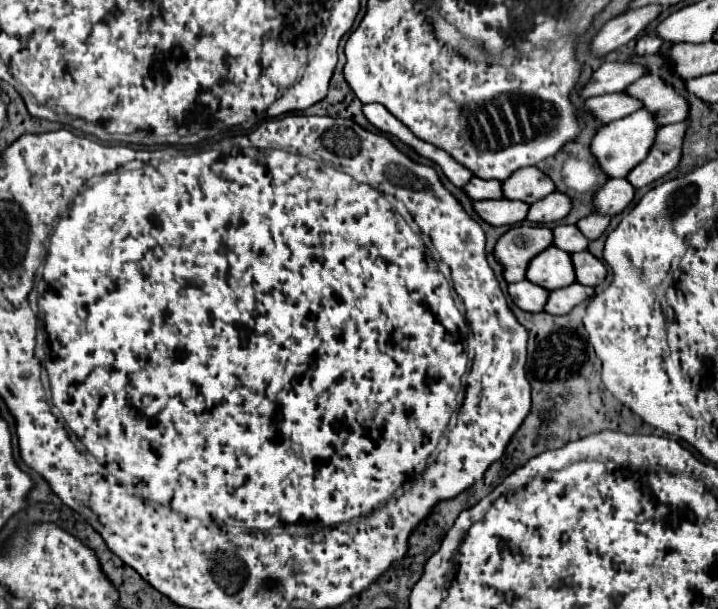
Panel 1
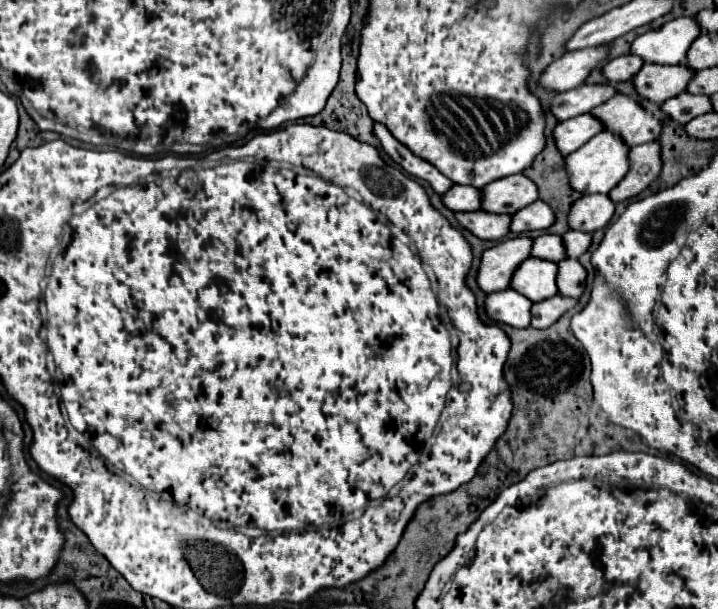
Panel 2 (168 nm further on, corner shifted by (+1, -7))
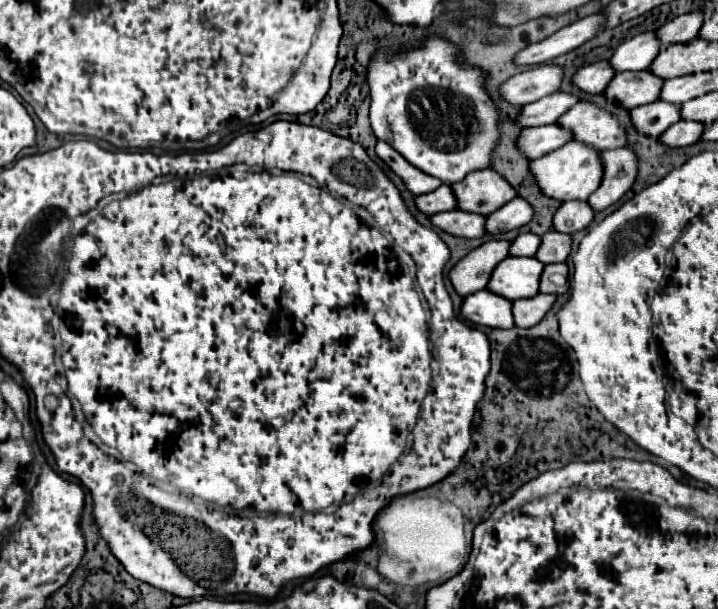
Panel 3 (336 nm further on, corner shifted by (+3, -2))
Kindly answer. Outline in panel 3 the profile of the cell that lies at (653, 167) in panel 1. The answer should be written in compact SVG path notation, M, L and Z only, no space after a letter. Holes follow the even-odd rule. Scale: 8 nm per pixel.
M618 148L618 150L604 150L602 158L602 182L594 194L586 200L592 210L600 212L610 204L618 202L634 184L638 174L638 158L632 150Z

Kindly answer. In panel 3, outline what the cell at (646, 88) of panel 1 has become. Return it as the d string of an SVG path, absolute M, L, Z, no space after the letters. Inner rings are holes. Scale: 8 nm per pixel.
M592 102L574 104L566 114L562 114L558 126L572 132L572 140L594 146L596 150L626 146L626 132L618 120Z

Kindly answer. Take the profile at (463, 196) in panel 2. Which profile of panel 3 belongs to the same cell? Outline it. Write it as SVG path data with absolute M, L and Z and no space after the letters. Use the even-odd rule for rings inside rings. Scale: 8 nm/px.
M442 184L440 188L436 188L434 192L422 194L414 198L414 204L420 212L424 212L426 216L438 214L438 212L448 212L456 208L456 198L452 194L452 188L448 184Z

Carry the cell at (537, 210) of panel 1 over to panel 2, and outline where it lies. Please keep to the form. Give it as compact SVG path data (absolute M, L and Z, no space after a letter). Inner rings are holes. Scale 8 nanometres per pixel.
M538 199L530 207L524 207L512 215L510 231L524 233L524 231L532 231L532 229L548 229L554 221L556 221L556 215L554 215L552 207Z

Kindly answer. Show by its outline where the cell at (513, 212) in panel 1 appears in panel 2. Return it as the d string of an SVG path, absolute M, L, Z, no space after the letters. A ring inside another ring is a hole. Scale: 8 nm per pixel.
M472 211L472 213L456 213L456 219L462 227L472 231L480 239L498 241L508 235L508 227L512 223L510 215L492 215L488 211Z

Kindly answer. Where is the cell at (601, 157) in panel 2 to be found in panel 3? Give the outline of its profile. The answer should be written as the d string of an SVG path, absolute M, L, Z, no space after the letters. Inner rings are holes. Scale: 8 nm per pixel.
M568 142L562 148L544 154L538 160L532 160L528 166L534 182L542 190L544 196L566 202L566 200L588 200L588 196L600 186L602 182L602 162L598 156L598 150L580 144L580 142Z

